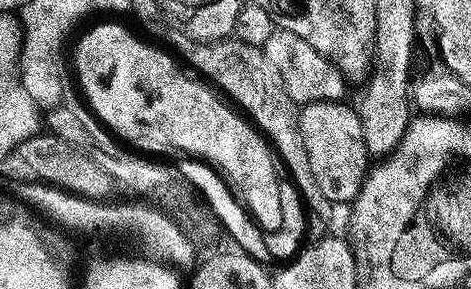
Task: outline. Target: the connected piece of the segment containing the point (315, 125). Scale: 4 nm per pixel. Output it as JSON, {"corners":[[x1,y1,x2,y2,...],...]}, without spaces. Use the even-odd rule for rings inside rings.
{"corners":[[318,100,315,104,305,105,298,113,298,134,304,150,308,150,308,166,312,166,312,178,316,178,321,192,336,206,349,205,358,196,368,171,364,130,357,111,337,100]]}

